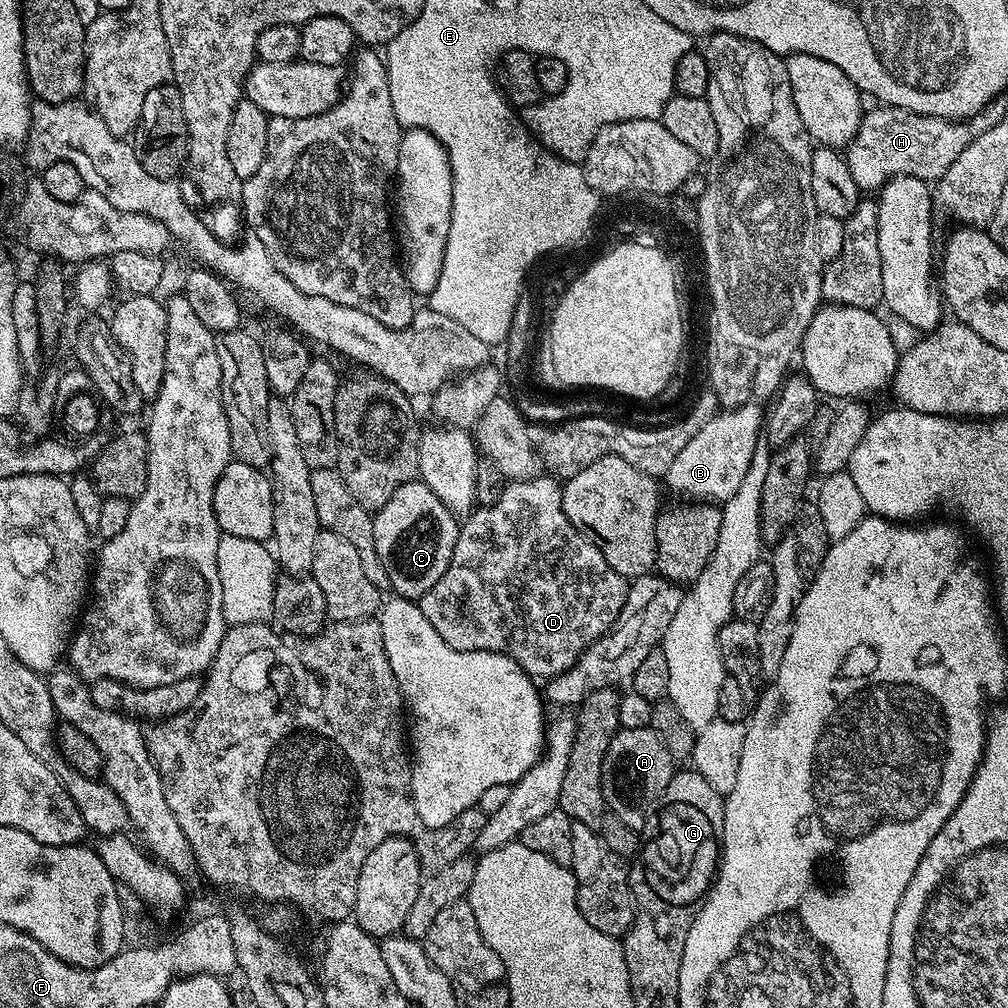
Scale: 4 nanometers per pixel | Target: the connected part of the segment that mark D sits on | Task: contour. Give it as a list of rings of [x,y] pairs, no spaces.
[[[537,474],[531,480],[514,480],[505,483],[498,502],[485,508],[477,507],[460,524],[460,533],[456,539],[454,554],[450,558],[450,566],[446,566],[446,574],[442,574],[442,578],[438,578],[438,582],[434,582],[434,586],[430,586],[430,590],[426,590],[426,594],[418,601],[426,622],[430,622],[434,630],[438,630],[442,642],[446,642],[459,652],[501,652],[519,668],[523,668],[529,676],[551,678],[561,676],[566,670],[570,670],[570,666],[576,664],[576,660],[599,636],[606,635],[612,629],[626,602],[629,581],[622,574],[615,572],[610,562],[606,562],[599,543],[585,535],[581,529],[575,528],[566,518],[562,510],[561,487],[561,481],[548,474]]]

